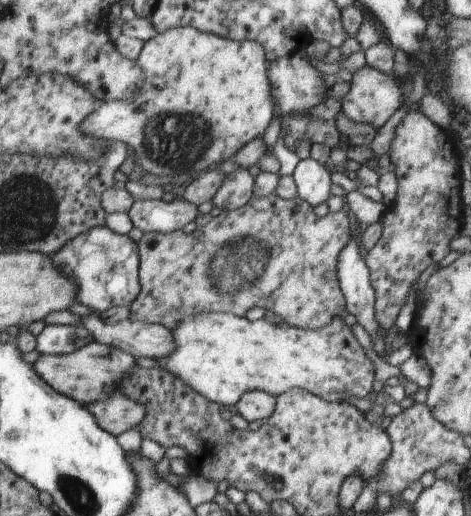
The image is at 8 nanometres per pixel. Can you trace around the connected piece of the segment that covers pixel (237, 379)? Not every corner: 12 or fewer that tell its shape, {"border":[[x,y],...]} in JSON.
{"border":[[339,315],[313,330],[187,317],[161,369],[225,408],[310,391],[345,403],[373,364]]}

